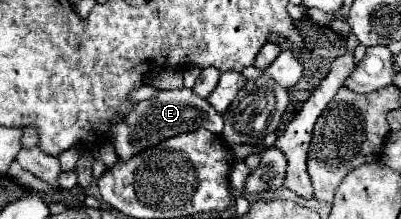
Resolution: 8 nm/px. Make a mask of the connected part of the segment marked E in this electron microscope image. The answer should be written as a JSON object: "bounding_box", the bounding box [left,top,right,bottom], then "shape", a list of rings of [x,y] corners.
{"bounding_box":[112,90,224,160],"shape":[[[162,90],[156,98],[140,102],[132,114],[128,114],[126,122],[120,122],[112,128],[112,142],[116,148],[116,154],[120,156],[120,160],[130,160],[136,154],[160,144],[162,140],[168,140],[172,136],[184,134],[184,132],[192,132],[198,128],[206,128],[214,134],[222,134],[224,128],[224,120],[222,116],[200,96],[196,96],[192,90]]]}

